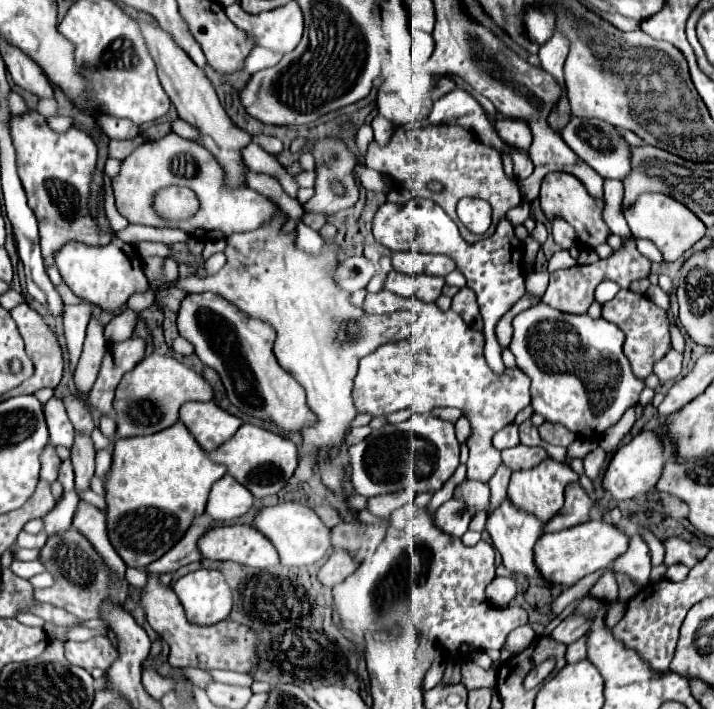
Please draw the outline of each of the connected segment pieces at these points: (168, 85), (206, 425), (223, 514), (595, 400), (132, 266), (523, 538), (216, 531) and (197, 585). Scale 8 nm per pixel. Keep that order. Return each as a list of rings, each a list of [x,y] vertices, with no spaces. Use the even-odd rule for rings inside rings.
[[[134,19],[142,31],[142,37],[146,39],[146,47],[156,63],[158,69],[158,77],[160,83],[164,87],[164,91],[168,93],[170,101],[176,105],[180,119],[184,119],[186,123],[194,125],[200,135],[202,135],[202,145],[206,149],[212,151],[212,155],[222,163],[226,175],[228,175],[228,185],[238,187],[244,185],[244,173],[242,173],[242,157],[240,157],[240,149],[246,147],[250,143],[250,135],[238,127],[232,125],[232,121],[228,119],[226,111],[222,109],[218,95],[212,87],[212,83],[206,79],[206,75],[194,65],[194,61],[188,59],[186,51],[182,51],[182,47],[178,47],[174,43],[174,37],[170,37],[170,33],[162,31],[158,25],[150,25],[146,21]]]
[[[214,401],[208,403],[184,403],[180,409],[180,421],[188,427],[194,439],[204,451],[214,451],[226,443],[242,425],[242,419],[230,415]]]
[[[226,473],[220,481],[214,483],[208,497],[206,513],[214,521],[222,523],[242,517],[252,507],[252,503],[254,503],[254,495],[250,495],[246,487],[242,487],[232,475]]]
[[[538,303],[514,317],[514,337],[510,343],[510,351],[516,357],[516,365],[520,371],[524,371],[532,385],[532,409],[534,413],[542,415],[546,421],[562,423],[568,427],[574,435],[582,439],[596,441],[602,437],[602,433],[618,423],[622,413],[638,403],[638,395],[644,389],[644,381],[636,379],[630,371],[630,363],[622,353],[624,333],[606,319],[590,319],[588,315],[568,315],[562,311],[556,311],[544,303]]]
[[[114,235],[114,239],[104,247],[92,247],[86,243],[66,243],[56,255],[56,265],[64,283],[84,301],[92,305],[100,305],[102,309],[120,309],[126,305],[128,297],[136,291],[144,291],[148,287],[148,279],[144,277],[142,259],[134,245],[124,243]]]
[[[506,499],[496,511],[492,511],[488,515],[486,531],[490,533],[494,547],[500,551],[502,565],[504,565],[504,569],[508,573],[512,573],[512,575],[522,573],[526,579],[538,581],[540,585],[546,585],[546,587],[552,587],[546,579],[542,579],[542,575],[540,575],[540,571],[538,571],[538,567],[534,563],[534,545],[544,535],[544,523],[540,523],[534,515],[528,515],[528,513],[512,507],[510,501]]]
[[[218,525],[198,541],[198,547],[206,559],[234,561],[258,569],[280,565],[278,551],[270,539],[252,525]]]
[[[198,569],[176,583],[180,583],[180,601],[191,623],[212,625],[228,619],[232,591],[220,571]]]

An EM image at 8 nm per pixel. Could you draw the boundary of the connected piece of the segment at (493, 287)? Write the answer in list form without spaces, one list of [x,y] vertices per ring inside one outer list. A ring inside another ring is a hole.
[[[410,199],[406,205],[384,203],[372,221],[372,233],[378,243],[392,251],[418,251],[432,255],[446,255],[454,259],[456,269],[466,277],[468,287],[476,293],[480,315],[484,319],[484,359],[494,373],[504,373],[502,347],[496,341],[496,321],[524,295],[524,271],[522,271],[522,245],[514,237],[514,227],[502,219],[492,237],[476,243],[466,243],[456,223],[438,207],[432,199]]]

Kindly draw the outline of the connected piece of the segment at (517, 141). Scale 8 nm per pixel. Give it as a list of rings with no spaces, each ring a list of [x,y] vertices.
[[[500,119],[494,125],[498,137],[514,147],[524,147],[528,149],[532,143],[532,135],[530,135],[530,125],[522,119]]]

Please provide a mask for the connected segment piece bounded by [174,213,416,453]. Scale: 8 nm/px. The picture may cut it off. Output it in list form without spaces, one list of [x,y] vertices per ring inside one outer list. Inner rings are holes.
[[[280,213],[278,219],[272,219],[256,231],[230,235],[224,251],[228,261],[218,275],[204,279],[186,277],[174,285],[188,293],[218,293],[242,313],[264,319],[264,323],[276,329],[274,355],[278,365],[304,387],[308,407],[316,415],[316,423],[302,429],[302,451],[334,453],[348,439],[352,421],[358,415],[352,399],[358,359],[384,343],[406,339],[416,321],[416,313],[366,315],[362,309],[350,305],[348,293],[338,289],[330,275],[338,247],[328,243],[322,257],[298,251],[294,247],[294,233],[284,235],[280,231],[284,221],[286,215]]]

